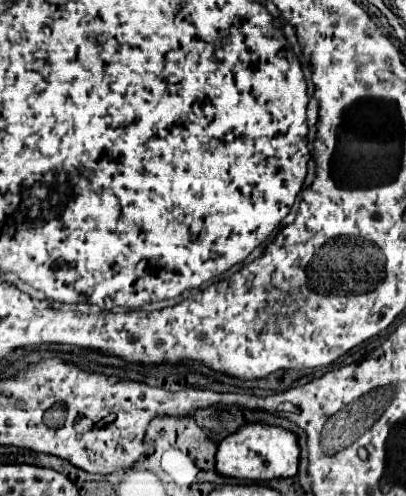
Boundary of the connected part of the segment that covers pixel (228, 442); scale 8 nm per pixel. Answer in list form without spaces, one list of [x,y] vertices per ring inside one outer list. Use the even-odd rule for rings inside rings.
[[[246,423],[236,433],[228,435],[216,453],[216,469],[226,477],[238,479],[276,479],[276,477],[294,477],[300,463],[300,447],[296,433],[274,427],[268,423]]]

